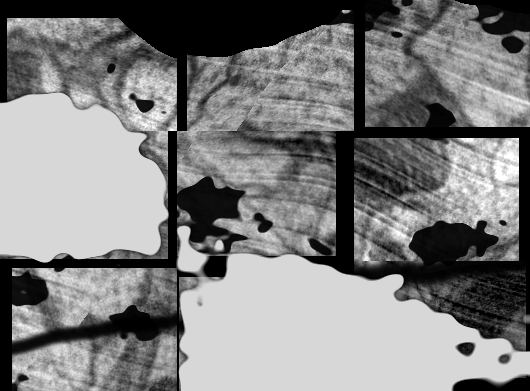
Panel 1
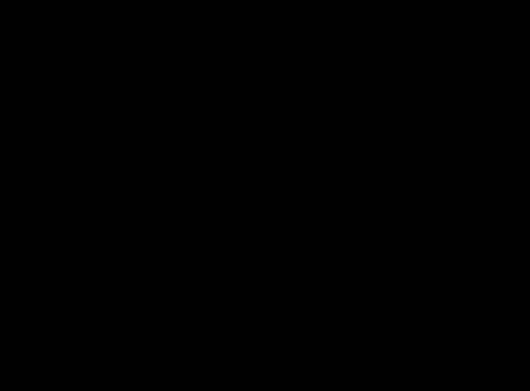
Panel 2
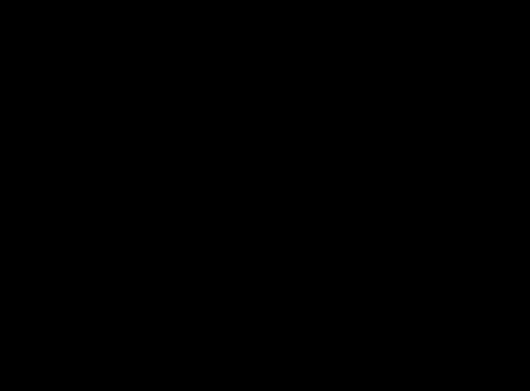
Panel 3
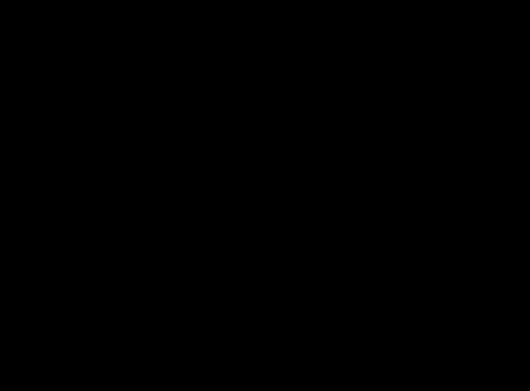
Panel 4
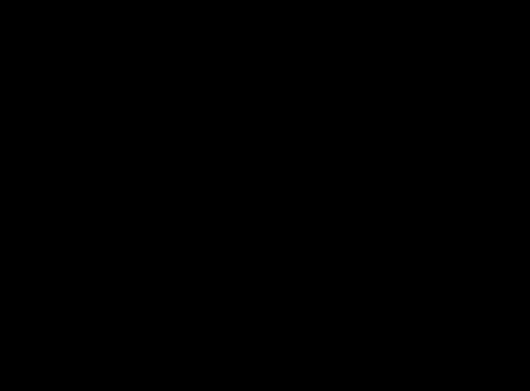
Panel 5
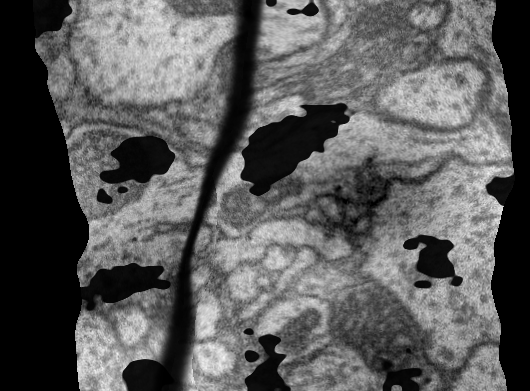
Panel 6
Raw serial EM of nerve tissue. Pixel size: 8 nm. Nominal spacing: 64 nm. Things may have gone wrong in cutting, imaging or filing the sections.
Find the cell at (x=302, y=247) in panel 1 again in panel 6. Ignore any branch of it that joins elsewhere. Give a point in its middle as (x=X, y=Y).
(x=275, y=259)

